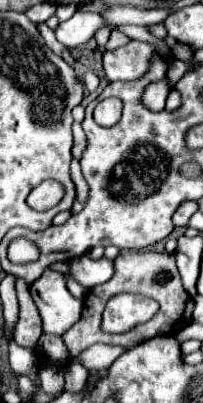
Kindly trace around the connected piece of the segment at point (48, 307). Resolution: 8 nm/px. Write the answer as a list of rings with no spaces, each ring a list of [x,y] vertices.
[[[46,270],[32,286],[30,294],[40,310],[44,332],[62,336],[72,324],[78,322],[82,302],[66,290],[66,276],[54,270]]]

